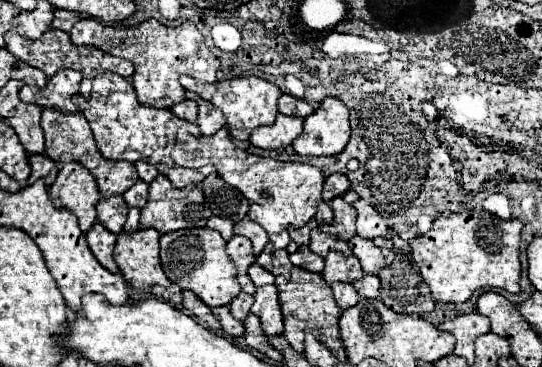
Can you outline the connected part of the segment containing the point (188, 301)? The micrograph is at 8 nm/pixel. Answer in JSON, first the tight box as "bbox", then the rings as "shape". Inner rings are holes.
{"bbox":[183,292,213,324],"shape":[[[183,292],[183,308],[187,308],[195,318],[199,318],[201,322],[205,322],[205,324],[213,324],[213,316],[211,316],[211,308],[209,306],[205,306],[203,304],[203,300],[197,296],[197,294],[193,294],[193,292]]]}

